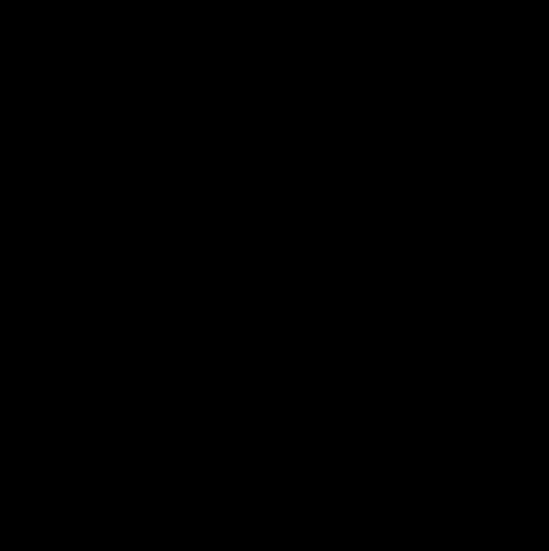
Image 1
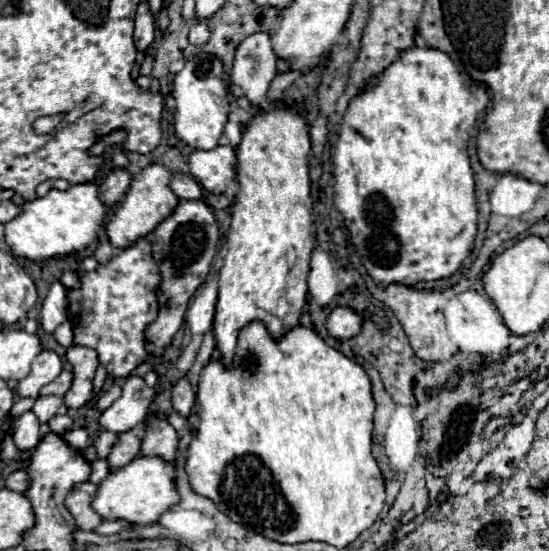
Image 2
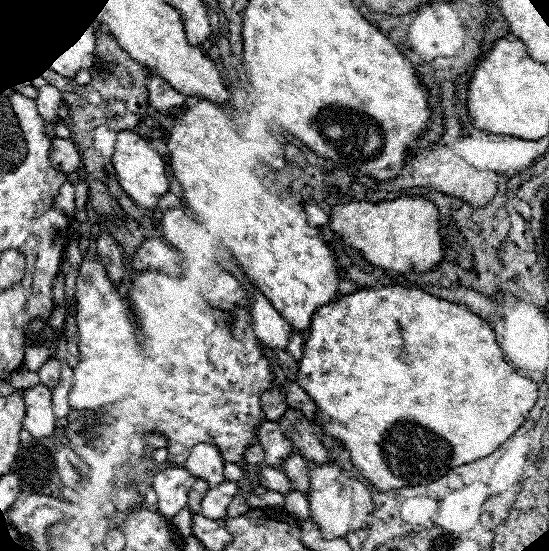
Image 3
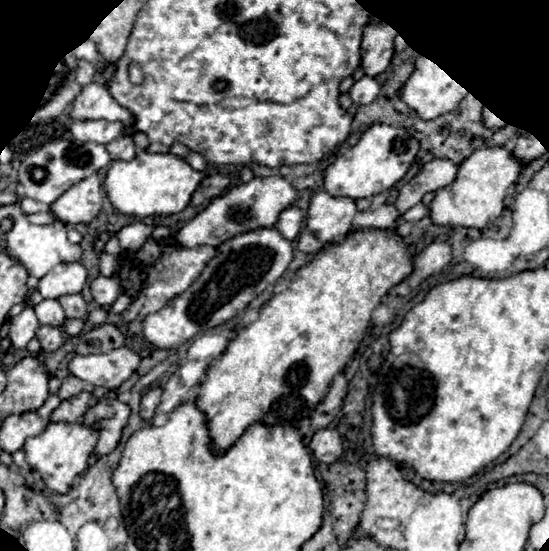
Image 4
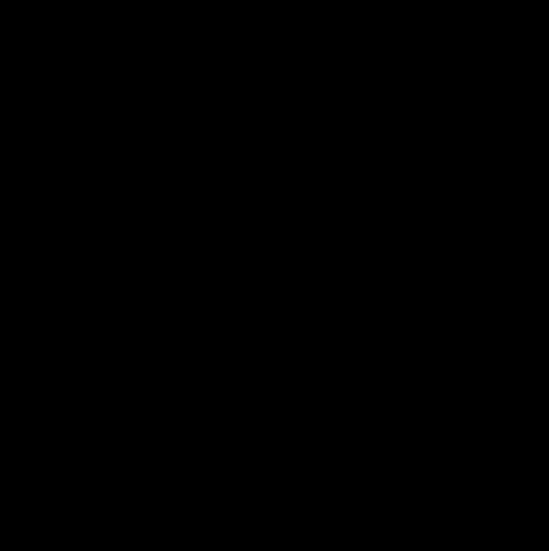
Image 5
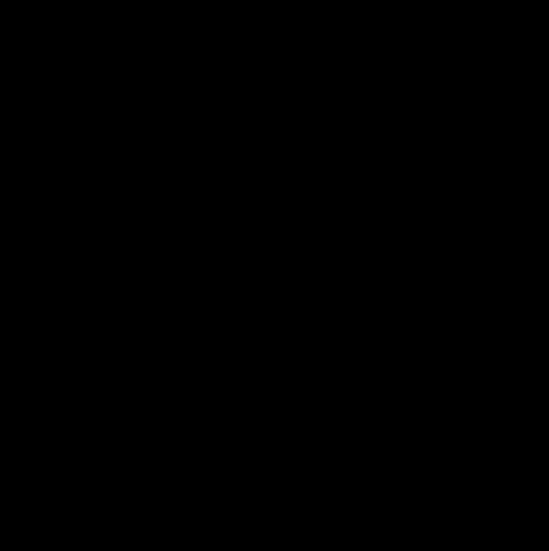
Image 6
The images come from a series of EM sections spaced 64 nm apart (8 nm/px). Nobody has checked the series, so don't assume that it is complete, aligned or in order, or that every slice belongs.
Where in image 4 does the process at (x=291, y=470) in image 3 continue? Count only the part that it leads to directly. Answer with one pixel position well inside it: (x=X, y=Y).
(x=73, y=412)

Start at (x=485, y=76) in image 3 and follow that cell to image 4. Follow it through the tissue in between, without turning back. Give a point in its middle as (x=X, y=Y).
(x=498, y=523)

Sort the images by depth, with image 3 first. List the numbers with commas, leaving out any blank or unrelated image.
3, 2, 4

